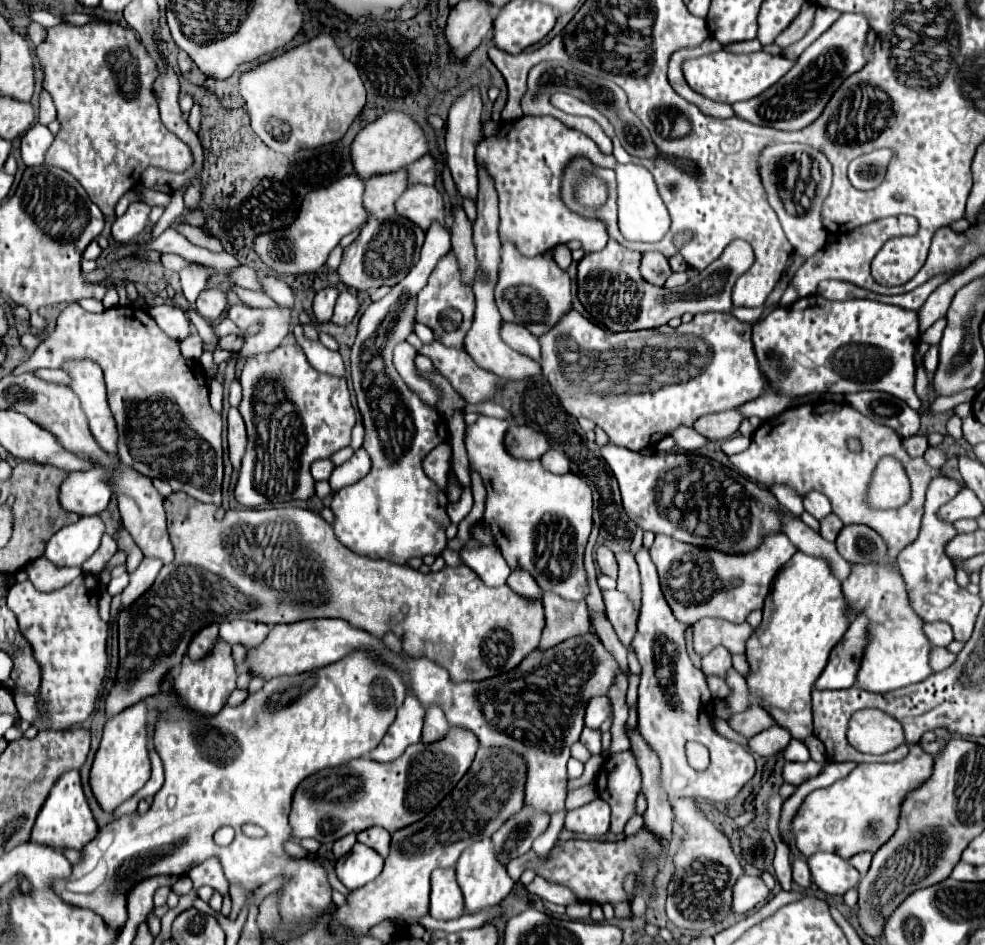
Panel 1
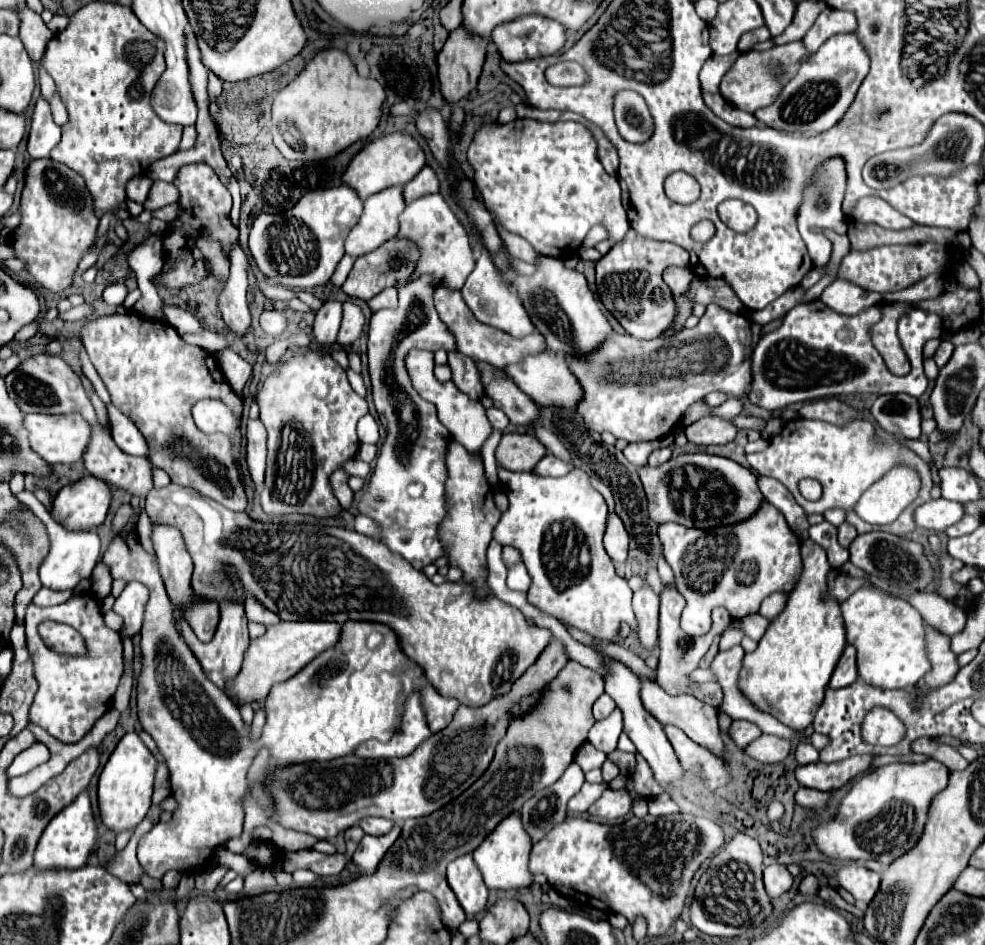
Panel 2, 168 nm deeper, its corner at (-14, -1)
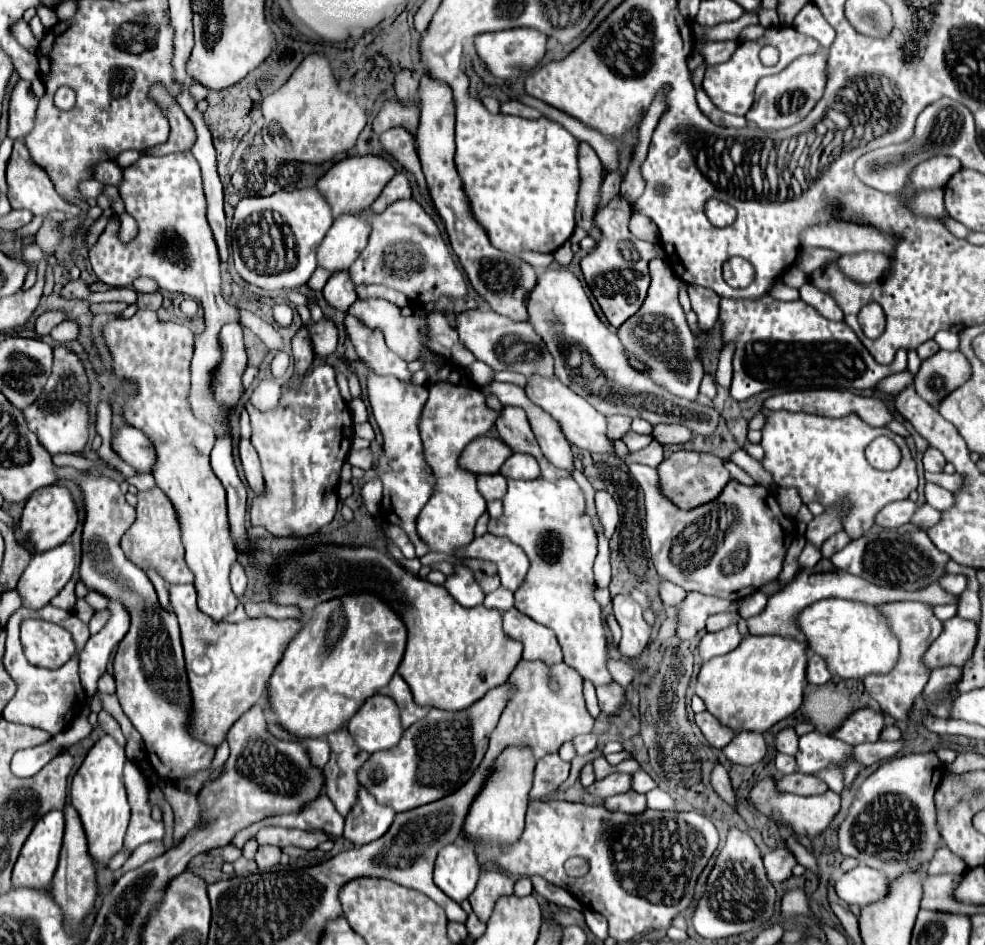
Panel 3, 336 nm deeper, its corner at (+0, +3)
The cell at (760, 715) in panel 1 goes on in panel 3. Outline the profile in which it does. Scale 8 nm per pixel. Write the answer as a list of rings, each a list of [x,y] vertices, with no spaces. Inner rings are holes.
[[[709,711],[697,713],[695,721],[697,721],[697,727],[703,731],[705,739],[713,747],[717,747],[717,749],[723,749],[735,737],[735,731],[729,729],[729,727],[725,727],[721,721],[717,721]]]

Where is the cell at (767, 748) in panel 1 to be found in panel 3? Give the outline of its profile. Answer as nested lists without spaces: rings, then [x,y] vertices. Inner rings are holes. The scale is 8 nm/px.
[[[741,731],[733,737],[733,741],[723,749],[727,759],[737,765],[753,765],[761,761],[767,753],[767,743],[763,733],[757,731]]]

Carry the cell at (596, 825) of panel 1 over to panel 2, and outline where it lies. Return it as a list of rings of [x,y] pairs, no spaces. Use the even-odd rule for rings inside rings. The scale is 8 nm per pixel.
[[[605,789],[603,795],[589,807],[589,813],[613,821],[613,819],[625,817],[631,811],[631,803],[633,803],[631,791],[627,791],[627,789],[619,789],[619,791]]]

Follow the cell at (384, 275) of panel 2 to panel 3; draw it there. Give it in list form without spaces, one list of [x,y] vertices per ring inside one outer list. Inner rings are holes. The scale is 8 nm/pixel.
[[[337,271],[337,273],[333,273],[329,277],[329,281],[327,281],[327,285],[323,287],[323,297],[335,309],[347,311],[355,303],[355,299],[357,299],[355,283],[353,283],[349,271]]]

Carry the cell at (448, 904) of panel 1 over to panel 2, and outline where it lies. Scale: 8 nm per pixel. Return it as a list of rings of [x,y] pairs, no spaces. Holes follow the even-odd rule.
[[[471,853],[447,865],[447,881],[469,919],[485,909],[487,885],[483,883],[483,877],[479,875],[479,867],[475,867]]]

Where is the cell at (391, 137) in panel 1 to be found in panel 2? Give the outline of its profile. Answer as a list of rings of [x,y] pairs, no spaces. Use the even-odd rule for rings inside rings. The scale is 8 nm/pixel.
[[[397,131],[397,133],[381,135],[379,139],[369,143],[363,151],[359,151],[349,163],[341,181],[343,185],[351,187],[359,195],[359,199],[365,201],[369,195],[379,193],[387,187],[409,183],[421,171],[421,167],[425,167],[425,153],[419,147],[419,143],[409,133]]]

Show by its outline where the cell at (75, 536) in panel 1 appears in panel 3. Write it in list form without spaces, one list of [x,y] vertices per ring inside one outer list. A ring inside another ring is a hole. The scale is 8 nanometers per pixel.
[[[69,541],[55,549],[35,553],[17,585],[23,605],[33,609],[47,605],[71,579],[75,565],[75,551]]]

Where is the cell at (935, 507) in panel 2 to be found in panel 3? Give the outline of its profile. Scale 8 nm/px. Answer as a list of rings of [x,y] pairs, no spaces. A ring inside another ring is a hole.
[[[903,499],[903,501],[895,501],[895,503],[889,503],[887,507],[883,507],[877,515],[877,525],[885,527],[885,529],[893,529],[893,527],[901,527],[905,523],[911,521],[911,517],[915,515],[917,511],[917,503],[911,501],[911,499]]]

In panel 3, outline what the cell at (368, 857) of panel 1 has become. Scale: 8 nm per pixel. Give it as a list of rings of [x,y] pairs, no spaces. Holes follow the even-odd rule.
[[[361,787],[357,807],[353,809],[353,815],[347,815],[345,819],[343,837],[357,847],[371,843],[389,829],[389,825],[393,823],[393,817],[395,817],[395,811],[391,807],[377,805],[375,799]]]

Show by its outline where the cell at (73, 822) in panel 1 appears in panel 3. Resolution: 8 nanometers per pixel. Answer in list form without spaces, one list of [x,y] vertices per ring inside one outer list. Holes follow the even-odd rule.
[[[49,811],[49,815],[43,815],[31,835],[27,837],[19,859],[15,863],[13,869],[13,887],[49,887],[49,883],[53,881],[57,863],[59,863],[59,853],[61,853],[61,845],[63,845],[63,833],[65,833],[65,813],[63,811]]]

